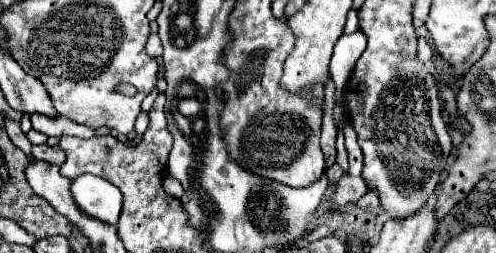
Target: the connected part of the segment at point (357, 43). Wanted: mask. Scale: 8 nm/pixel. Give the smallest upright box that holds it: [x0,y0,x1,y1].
[330,31,366,89]

